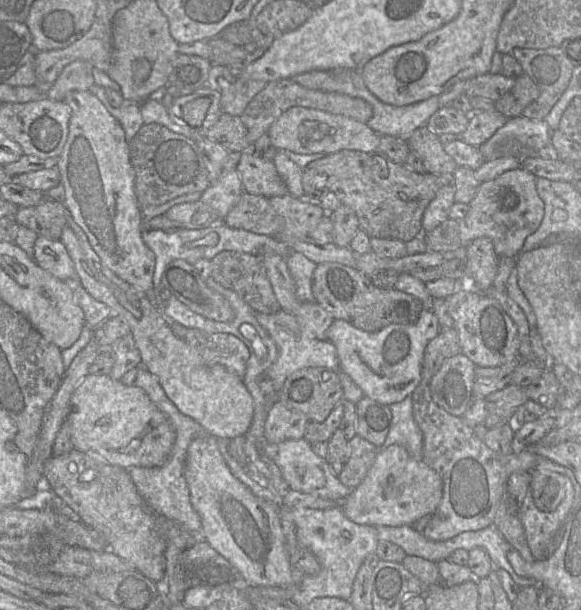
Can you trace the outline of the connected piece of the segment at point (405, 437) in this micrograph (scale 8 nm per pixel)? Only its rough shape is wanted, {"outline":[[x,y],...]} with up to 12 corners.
{"outline":[[411,396],[388,406],[391,427],[381,448],[404,447],[423,458]]}

